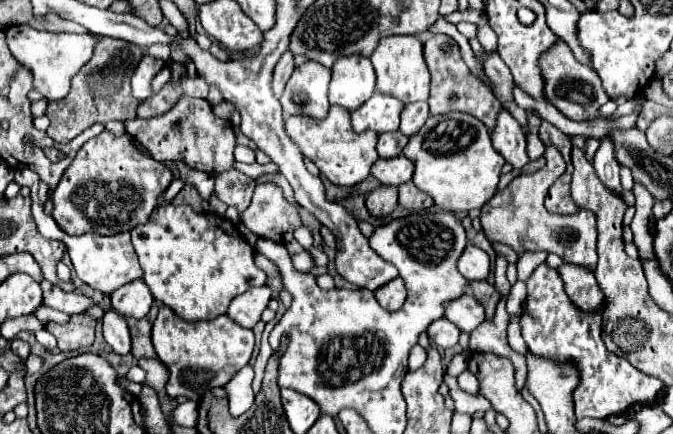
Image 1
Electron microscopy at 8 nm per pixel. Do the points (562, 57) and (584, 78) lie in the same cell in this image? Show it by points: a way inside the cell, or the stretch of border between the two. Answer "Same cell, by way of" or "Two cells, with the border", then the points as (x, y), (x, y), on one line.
Same cell, by way of (575, 68)

